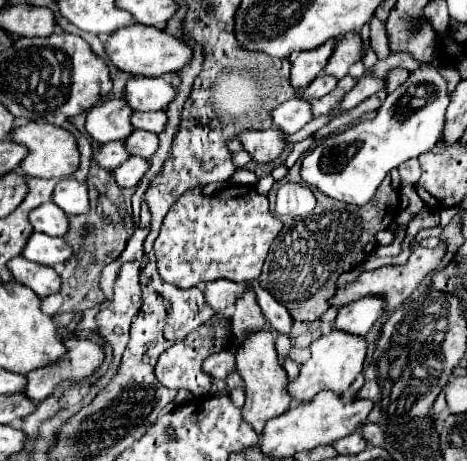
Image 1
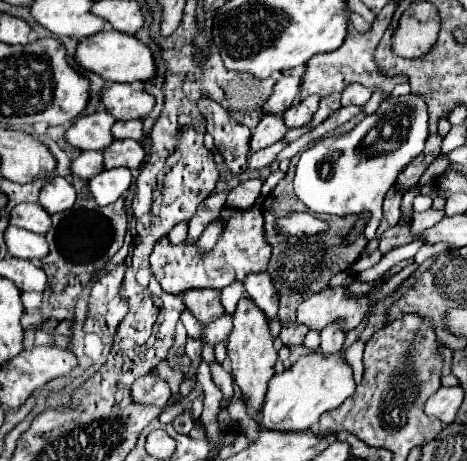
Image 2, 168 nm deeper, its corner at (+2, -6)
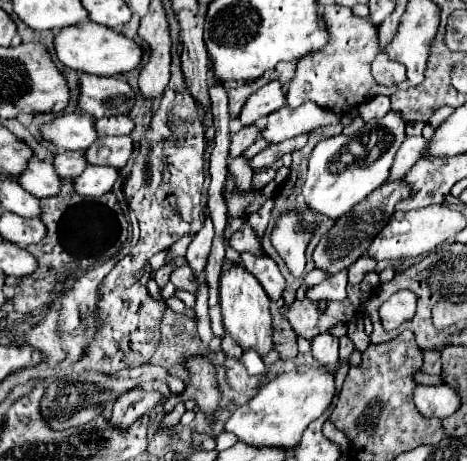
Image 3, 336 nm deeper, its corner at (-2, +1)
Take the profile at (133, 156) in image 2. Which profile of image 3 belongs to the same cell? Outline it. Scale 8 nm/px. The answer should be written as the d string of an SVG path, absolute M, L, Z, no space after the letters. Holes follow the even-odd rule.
M101 137L87 149L87 161L91 165L111 165L125 167L129 157L133 155L133 139L127 137Z

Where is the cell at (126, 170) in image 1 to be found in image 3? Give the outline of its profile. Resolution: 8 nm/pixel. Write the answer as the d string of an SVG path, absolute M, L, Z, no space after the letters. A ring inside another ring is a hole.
M89 165L85 173L81 173L81 177L75 179L75 189L77 193L87 197L101 197L113 189L117 179L119 179L119 169Z

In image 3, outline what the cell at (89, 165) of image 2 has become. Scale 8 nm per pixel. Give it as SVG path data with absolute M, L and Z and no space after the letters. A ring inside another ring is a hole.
M59 151L53 159L53 165L57 167L57 173L61 173L63 179L77 179L89 163L85 159L85 151Z

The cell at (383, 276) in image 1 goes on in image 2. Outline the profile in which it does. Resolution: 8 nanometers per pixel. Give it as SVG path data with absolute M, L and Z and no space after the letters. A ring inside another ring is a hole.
M417 264L403 268L401 272L393 274L387 282L383 282L383 288L381 288L379 292L373 290L373 292L371 292L369 296L365 296L365 298L347 298L343 286L339 286L339 288L325 288L325 290L313 294L309 300L305 300L305 302L297 308L297 322L299 322L299 324L305 324L309 330L321 330L321 328L333 324L333 322L339 322L339 324L341 324L341 330L349 332L349 330L357 328L357 324L363 320L363 316L367 314L367 308L371 306L371 302L381 302L385 296L389 296L391 292L395 292L395 288L397 288L405 278L409 278L415 270L417 270Z

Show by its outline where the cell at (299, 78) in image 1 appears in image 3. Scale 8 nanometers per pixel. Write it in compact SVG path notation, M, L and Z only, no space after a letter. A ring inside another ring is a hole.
M273 79L271 83L267 83L265 87L261 87L249 97L249 101L245 103L239 115L239 121L243 125L253 125L261 117L267 117L269 113L283 107L285 103L287 103L287 95L283 91L283 83L279 79Z

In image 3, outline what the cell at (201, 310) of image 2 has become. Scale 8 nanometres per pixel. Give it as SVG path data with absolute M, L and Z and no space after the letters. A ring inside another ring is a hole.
M189 265L177 267L177 271L173 271L173 275L171 275L171 283L173 283L177 289L189 291L189 293L193 293L193 295L197 295L199 285L201 285L201 281L199 281L197 275L193 273L193 269L189 269Z

